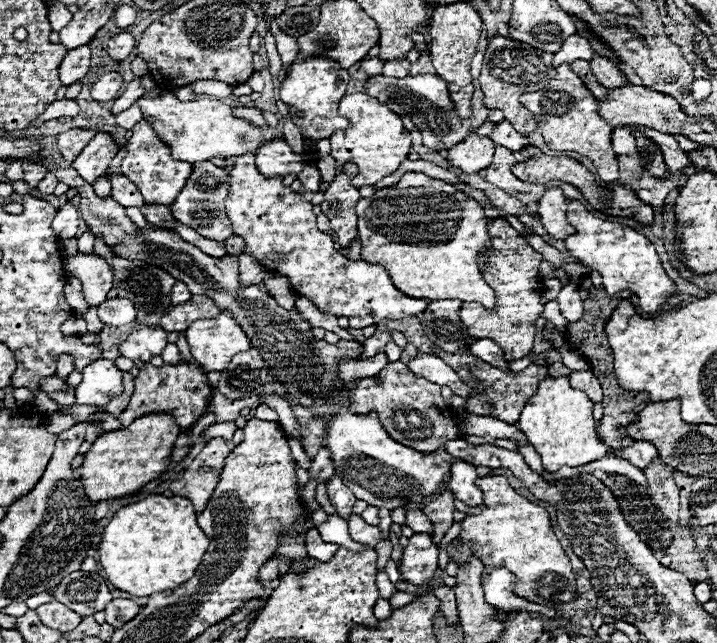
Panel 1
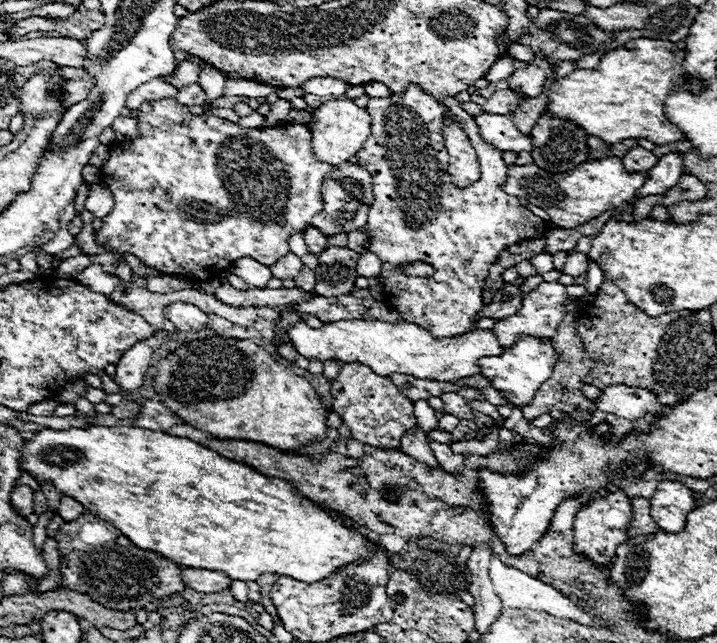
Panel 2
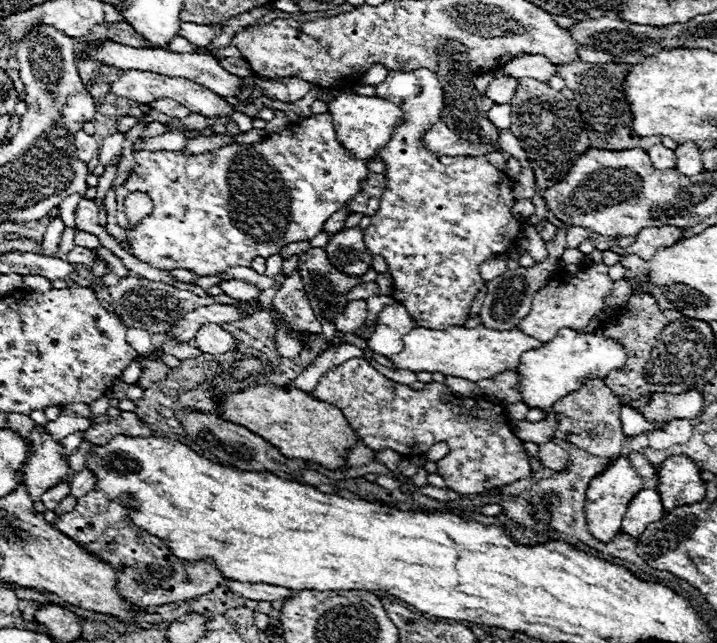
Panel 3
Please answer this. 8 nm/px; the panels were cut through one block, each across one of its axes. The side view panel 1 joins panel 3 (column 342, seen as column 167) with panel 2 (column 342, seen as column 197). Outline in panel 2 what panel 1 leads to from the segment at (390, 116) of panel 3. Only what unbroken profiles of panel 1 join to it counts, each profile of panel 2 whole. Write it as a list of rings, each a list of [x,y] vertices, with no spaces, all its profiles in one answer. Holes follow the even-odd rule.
[[[344,98],[328,100],[320,108],[312,110],[310,132],[314,134],[316,158],[332,166],[338,166],[342,162],[348,162],[352,156],[356,156],[358,150],[362,150],[362,144],[370,136],[370,114],[366,112],[366,108],[356,106],[352,100],[344,100]]]

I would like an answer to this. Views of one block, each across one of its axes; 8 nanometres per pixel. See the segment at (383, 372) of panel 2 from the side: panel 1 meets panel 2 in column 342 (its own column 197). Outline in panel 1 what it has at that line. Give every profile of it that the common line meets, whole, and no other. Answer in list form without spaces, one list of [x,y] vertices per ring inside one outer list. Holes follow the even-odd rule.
[[[230,314],[196,320],[184,332],[194,360],[206,372],[222,372],[230,358],[250,350],[250,340]]]

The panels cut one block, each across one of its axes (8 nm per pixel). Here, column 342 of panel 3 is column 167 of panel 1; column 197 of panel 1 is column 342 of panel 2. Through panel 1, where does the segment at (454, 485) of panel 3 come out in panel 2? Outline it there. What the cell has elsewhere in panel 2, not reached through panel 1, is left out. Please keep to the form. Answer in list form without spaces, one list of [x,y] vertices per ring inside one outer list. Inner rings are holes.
[[[360,362],[342,364],[336,380],[330,388],[332,394],[332,410],[344,420],[350,428],[354,440],[364,446],[398,450],[402,436],[416,426],[416,416],[412,414],[412,402],[398,392],[390,378],[374,374],[368,366]]]

